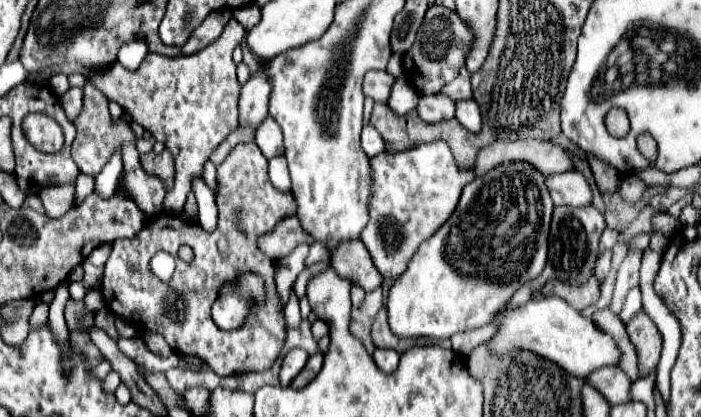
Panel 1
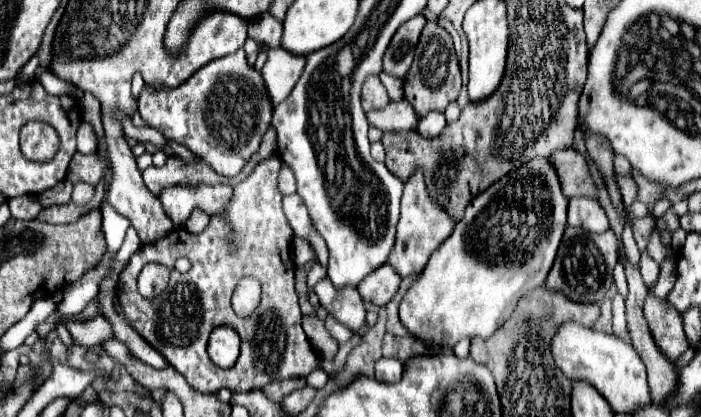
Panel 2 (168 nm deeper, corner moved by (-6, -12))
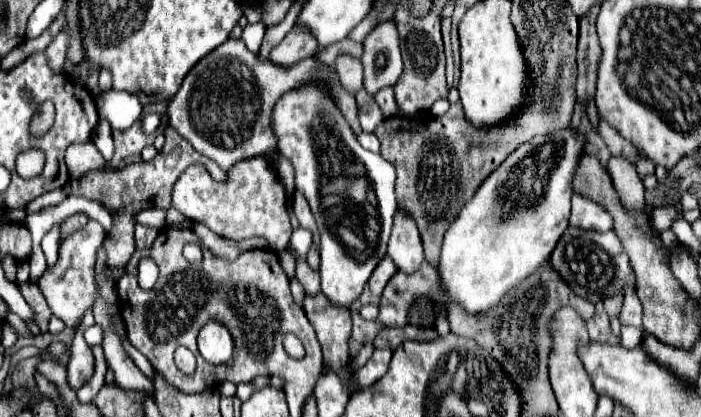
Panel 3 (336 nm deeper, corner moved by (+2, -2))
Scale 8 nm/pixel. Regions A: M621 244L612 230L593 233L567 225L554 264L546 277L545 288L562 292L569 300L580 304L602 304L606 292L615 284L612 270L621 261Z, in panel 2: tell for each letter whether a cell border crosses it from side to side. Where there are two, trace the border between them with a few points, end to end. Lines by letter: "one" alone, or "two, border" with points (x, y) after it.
A: one

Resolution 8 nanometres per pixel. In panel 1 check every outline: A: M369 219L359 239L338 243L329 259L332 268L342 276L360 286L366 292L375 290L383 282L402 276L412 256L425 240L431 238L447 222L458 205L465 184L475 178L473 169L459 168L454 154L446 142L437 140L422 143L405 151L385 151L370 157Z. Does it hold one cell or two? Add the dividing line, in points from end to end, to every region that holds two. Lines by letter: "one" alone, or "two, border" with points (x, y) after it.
A: two, border (359, 238), (371, 260), (384, 281)

